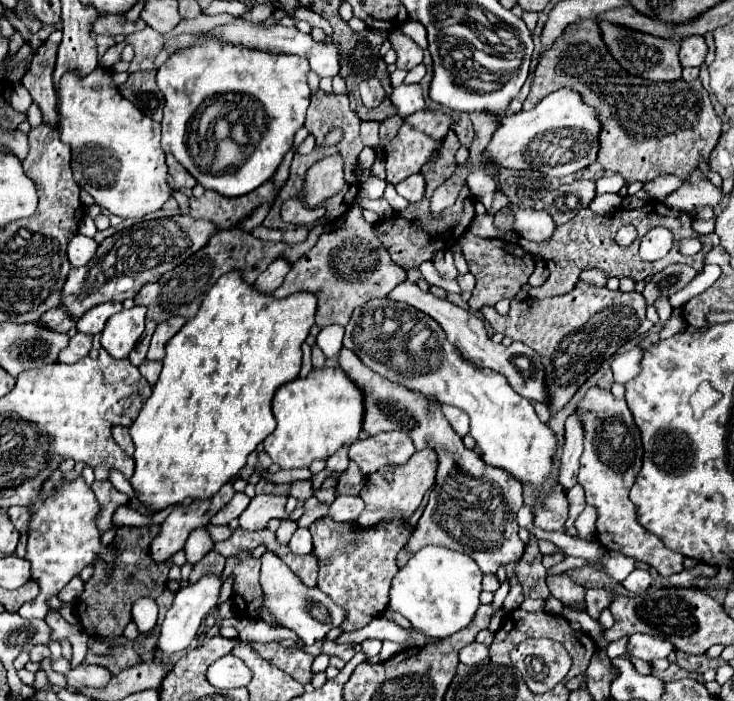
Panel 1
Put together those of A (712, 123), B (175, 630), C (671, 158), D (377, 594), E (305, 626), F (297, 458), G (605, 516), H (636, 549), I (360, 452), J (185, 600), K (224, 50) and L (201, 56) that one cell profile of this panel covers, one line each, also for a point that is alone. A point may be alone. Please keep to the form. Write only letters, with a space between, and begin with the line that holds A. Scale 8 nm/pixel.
A C
B J
D
E
F
G H
I
K L

